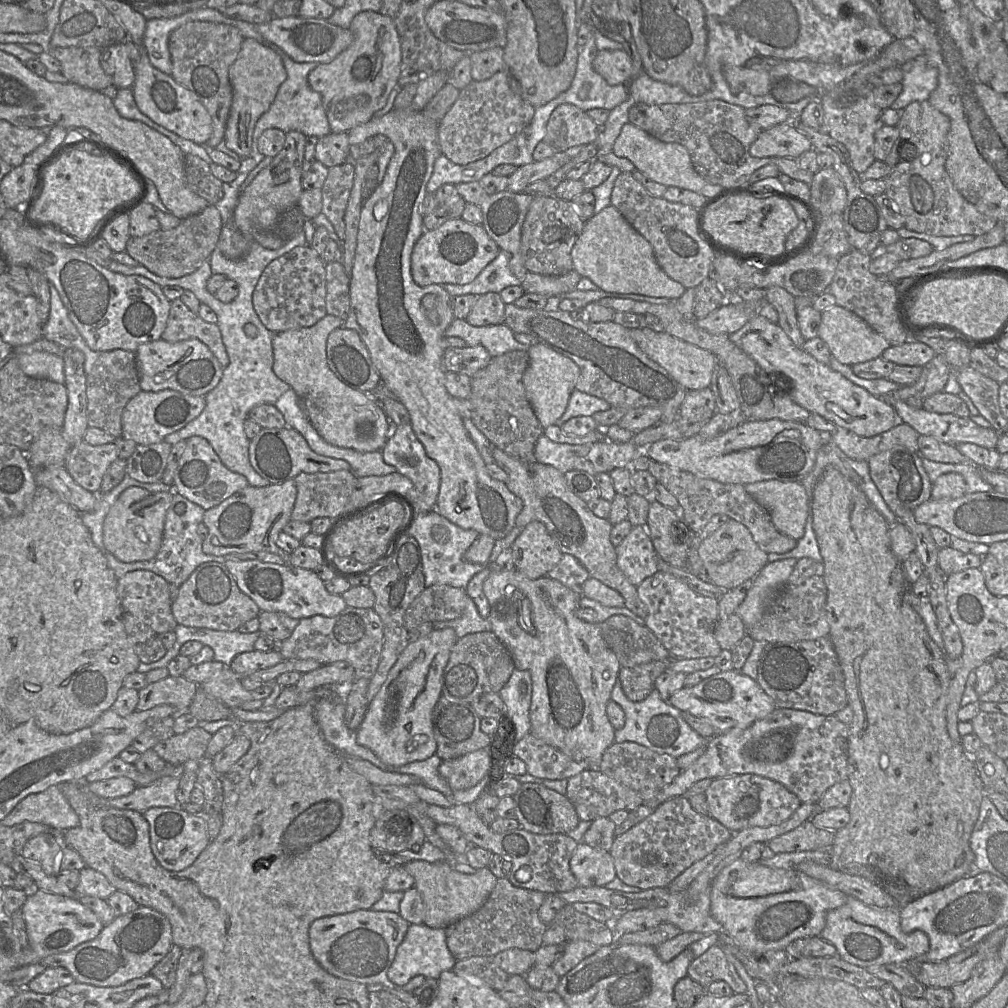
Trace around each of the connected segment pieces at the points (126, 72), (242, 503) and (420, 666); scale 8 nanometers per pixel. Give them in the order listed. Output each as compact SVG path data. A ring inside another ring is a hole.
M117 43L101 49L100 63L105 73L118 89L132 88L135 70L129 59L125 43Z
M294 479L265 487L248 485L234 493L219 505L205 511L202 523L207 527L208 534L202 541L202 551L215 556L265 551L280 556L284 564L289 564L290 554L279 548L276 540L291 520L296 496Z
M452 628L434 629L429 635L409 642L390 669L381 689L368 704L365 717L356 731L357 743L370 749L384 764L399 767L422 761L436 754L437 744L433 733L432 712L442 689L442 675L448 663L451 648L458 640Z

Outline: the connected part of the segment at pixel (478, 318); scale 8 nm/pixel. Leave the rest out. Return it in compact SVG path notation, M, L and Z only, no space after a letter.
M500 293L482 294L478 296L466 321L472 326L502 324L505 320L505 305Z

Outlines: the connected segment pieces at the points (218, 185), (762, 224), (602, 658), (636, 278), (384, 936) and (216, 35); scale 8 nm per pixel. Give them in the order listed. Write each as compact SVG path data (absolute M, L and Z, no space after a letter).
M184 154L183 168L186 184L191 191L205 199L209 205L215 205L222 199L224 195L223 182L212 174L207 162L193 154Z
M734 195L716 203L706 212L704 226L715 240L741 252L782 258L791 251L785 248L785 243L788 235L798 226L798 217L793 204L782 198Z
M516 569L509 571L495 570L491 572L488 578L484 581L483 592L490 605L490 612L487 616L487 620L491 625L491 631L508 649L514 661L515 668L518 670L526 670L531 675L532 693L529 709L531 721L530 733L532 733L538 739L541 739L545 743L558 749L572 760L586 762L589 768L587 770L599 770L603 753L615 741L615 729L607 717L606 707L611 699L611 692L618 680L618 674L621 665L616 654L604 640L599 625L596 623L585 622L577 617L576 611L580 607L579 601L581 596L573 592L558 580L551 579L547 576L543 576L538 579L530 579Z
M612 205L586 221L572 248L571 257L573 269L605 292L678 299L686 290L663 271L655 259L651 244Z
M357 910L313 921L309 927L309 945L313 957L321 967L337 978L365 985L381 984L392 990L409 992L419 987L426 977L416 975L408 983L396 985L387 975L409 926L395 912Z
M208 21L187 22L172 31L169 36L172 78L193 92L212 118L212 134L205 144L210 148L215 149L224 140L233 98L229 68L235 62L243 40L243 36L236 27Z

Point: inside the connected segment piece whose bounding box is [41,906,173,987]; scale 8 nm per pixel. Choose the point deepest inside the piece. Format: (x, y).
(129, 947)

